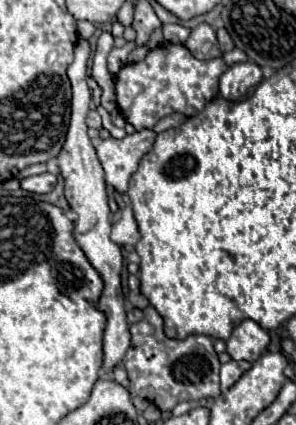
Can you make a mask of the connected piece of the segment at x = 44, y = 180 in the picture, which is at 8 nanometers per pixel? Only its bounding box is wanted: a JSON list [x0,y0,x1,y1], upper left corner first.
[21,172,57,194]

